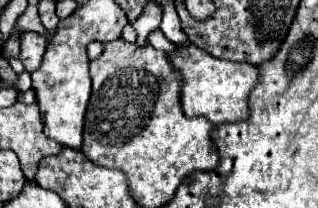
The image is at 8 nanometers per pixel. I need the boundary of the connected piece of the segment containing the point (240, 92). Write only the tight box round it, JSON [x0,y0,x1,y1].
[169,43,257,125]

